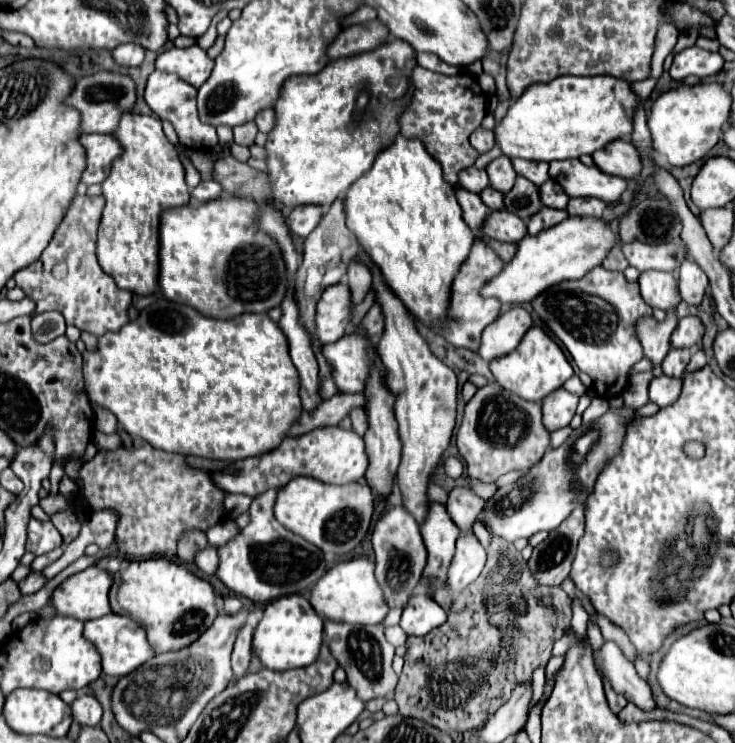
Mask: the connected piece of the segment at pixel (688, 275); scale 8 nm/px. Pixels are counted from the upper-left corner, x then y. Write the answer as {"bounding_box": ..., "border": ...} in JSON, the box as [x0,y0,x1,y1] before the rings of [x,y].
{"bounding_box":[679,260,709,306],"border":[[[685,260],[679,270],[679,292],[683,302],[691,306],[699,306],[707,286],[709,286],[709,280],[705,272],[693,260]]]}

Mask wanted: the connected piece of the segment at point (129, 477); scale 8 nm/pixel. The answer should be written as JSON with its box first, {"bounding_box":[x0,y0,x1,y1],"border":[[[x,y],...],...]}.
{"bounding_box":[79,438,225,558],"border":[[[135,438],[129,450],[125,446],[119,446],[117,450],[99,450],[91,460],[83,462],[79,470],[79,480],[83,484],[81,494],[85,496],[93,512],[99,512],[99,510],[117,512],[119,520],[115,528],[115,542],[119,552],[125,554],[125,558],[133,558],[133,556],[151,558],[155,554],[173,556],[185,532],[189,530],[207,532],[211,526],[225,520],[223,516],[225,492],[215,484],[211,474],[189,466],[183,454],[169,454],[163,450],[155,450],[143,438]]]}

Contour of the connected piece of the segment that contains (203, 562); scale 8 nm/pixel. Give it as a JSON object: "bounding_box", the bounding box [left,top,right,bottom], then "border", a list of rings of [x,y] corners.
{"bounding_box":[195,546,219,576],"border":[[[207,546],[205,550],[197,552],[195,556],[195,564],[201,572],[213,576],[215,574],[215,566],[219,566],[219,556],[217,556],[217,550],[213,546]]]}

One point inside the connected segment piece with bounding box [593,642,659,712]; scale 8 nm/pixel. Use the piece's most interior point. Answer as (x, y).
(610, 660)

